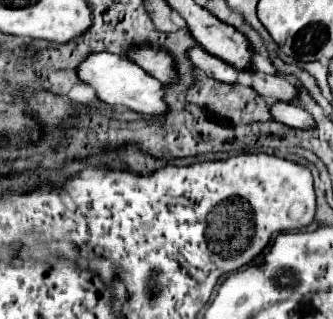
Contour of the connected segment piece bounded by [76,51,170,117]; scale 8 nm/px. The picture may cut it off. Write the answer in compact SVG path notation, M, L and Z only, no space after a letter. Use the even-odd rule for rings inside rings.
M110 51L90 53L76 67L76 75L82 83L96 89L96 97L102 103L108 103L112 107L126 107L130 111L138 111L144 117L158 117L158 115L166 115L170 111L168 103L164 101L162 83L158 83L158 79L146 75L146 71L142 71L140 67L134 67L134 63L130 63L130 59L126 59L126 57L114 55Z

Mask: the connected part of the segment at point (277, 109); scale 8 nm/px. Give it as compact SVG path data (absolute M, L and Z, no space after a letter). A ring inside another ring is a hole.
M274 103L270 111L274 111L276 121L282 121L288 127L296 127L296 129L316 127L314 117L310 113L306 113L306 109L298 103Z

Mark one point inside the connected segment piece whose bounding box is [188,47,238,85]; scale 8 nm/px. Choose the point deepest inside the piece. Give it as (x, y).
(213, 67)

